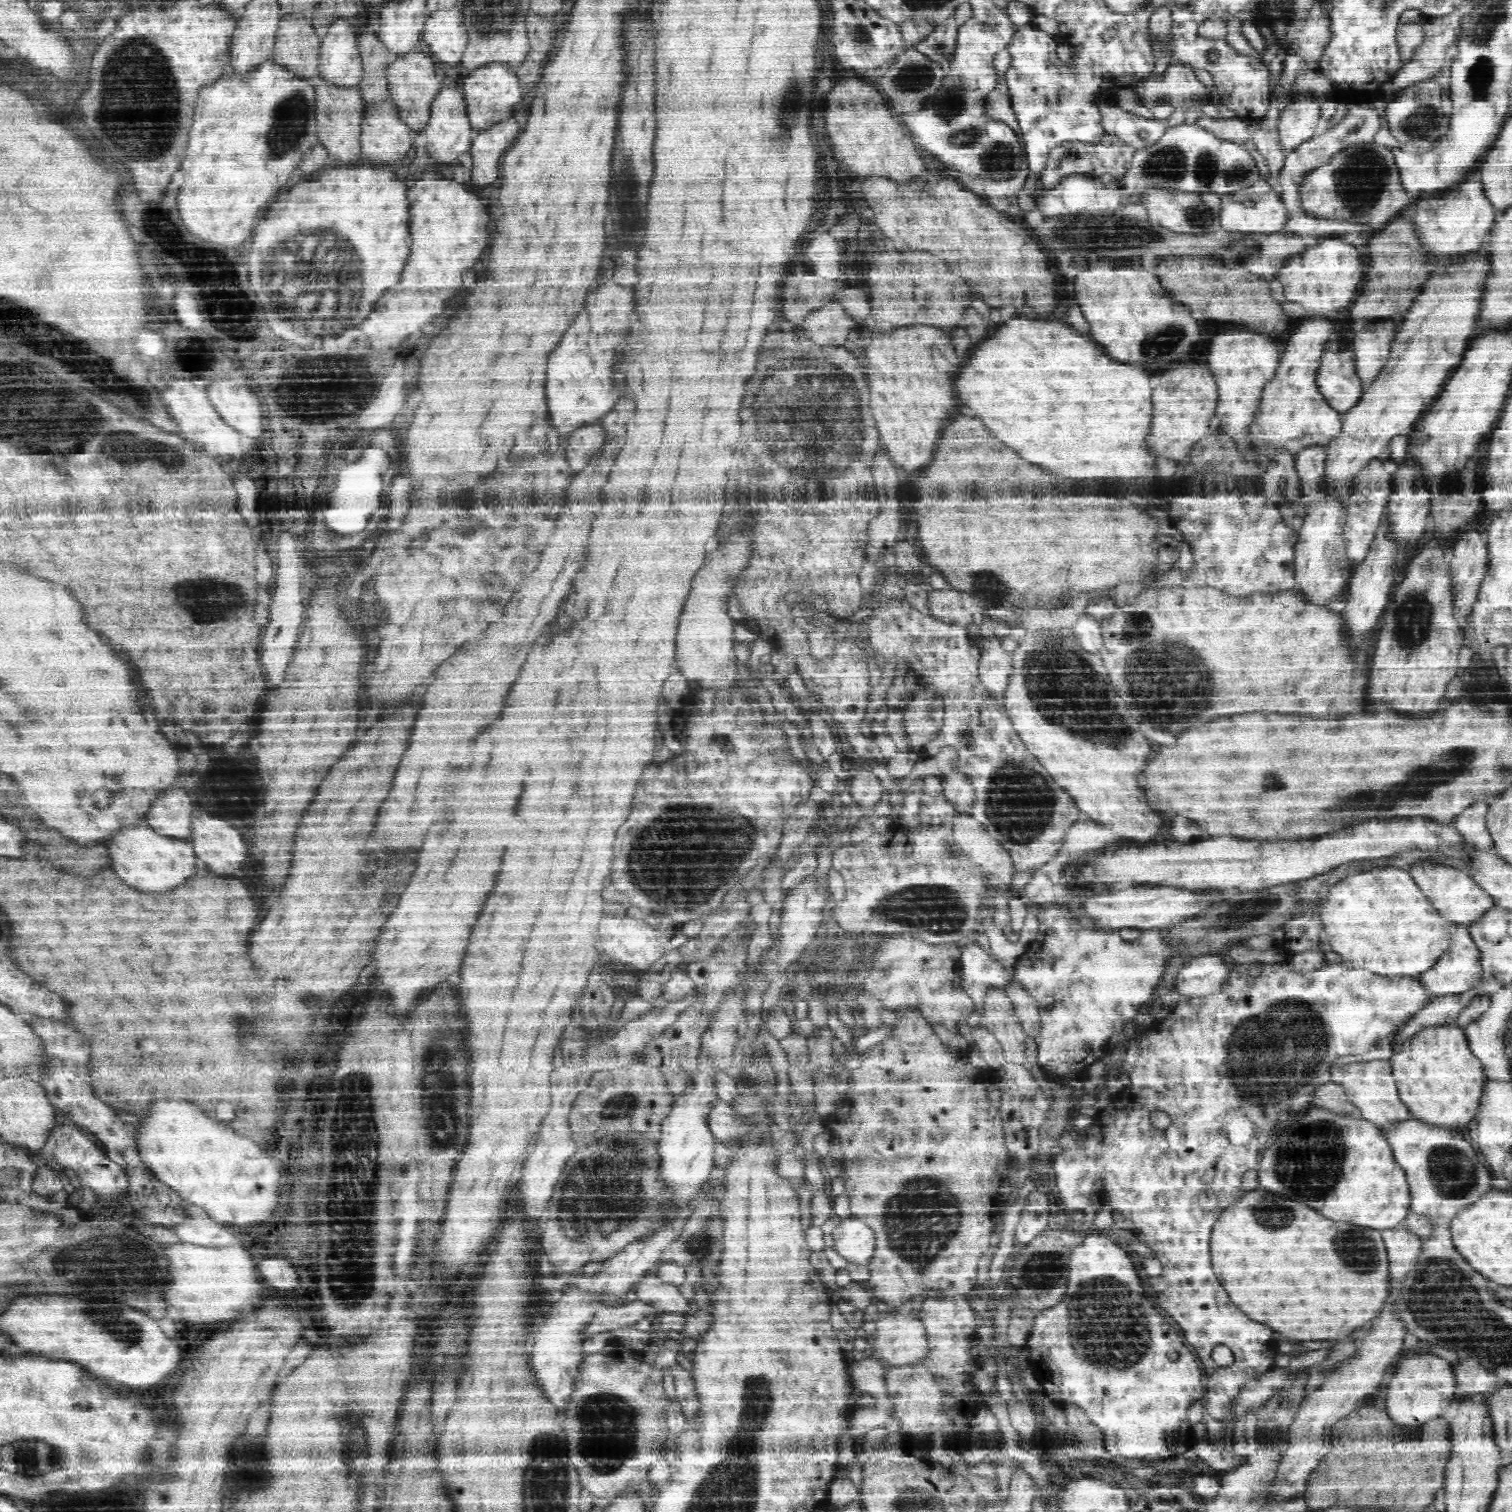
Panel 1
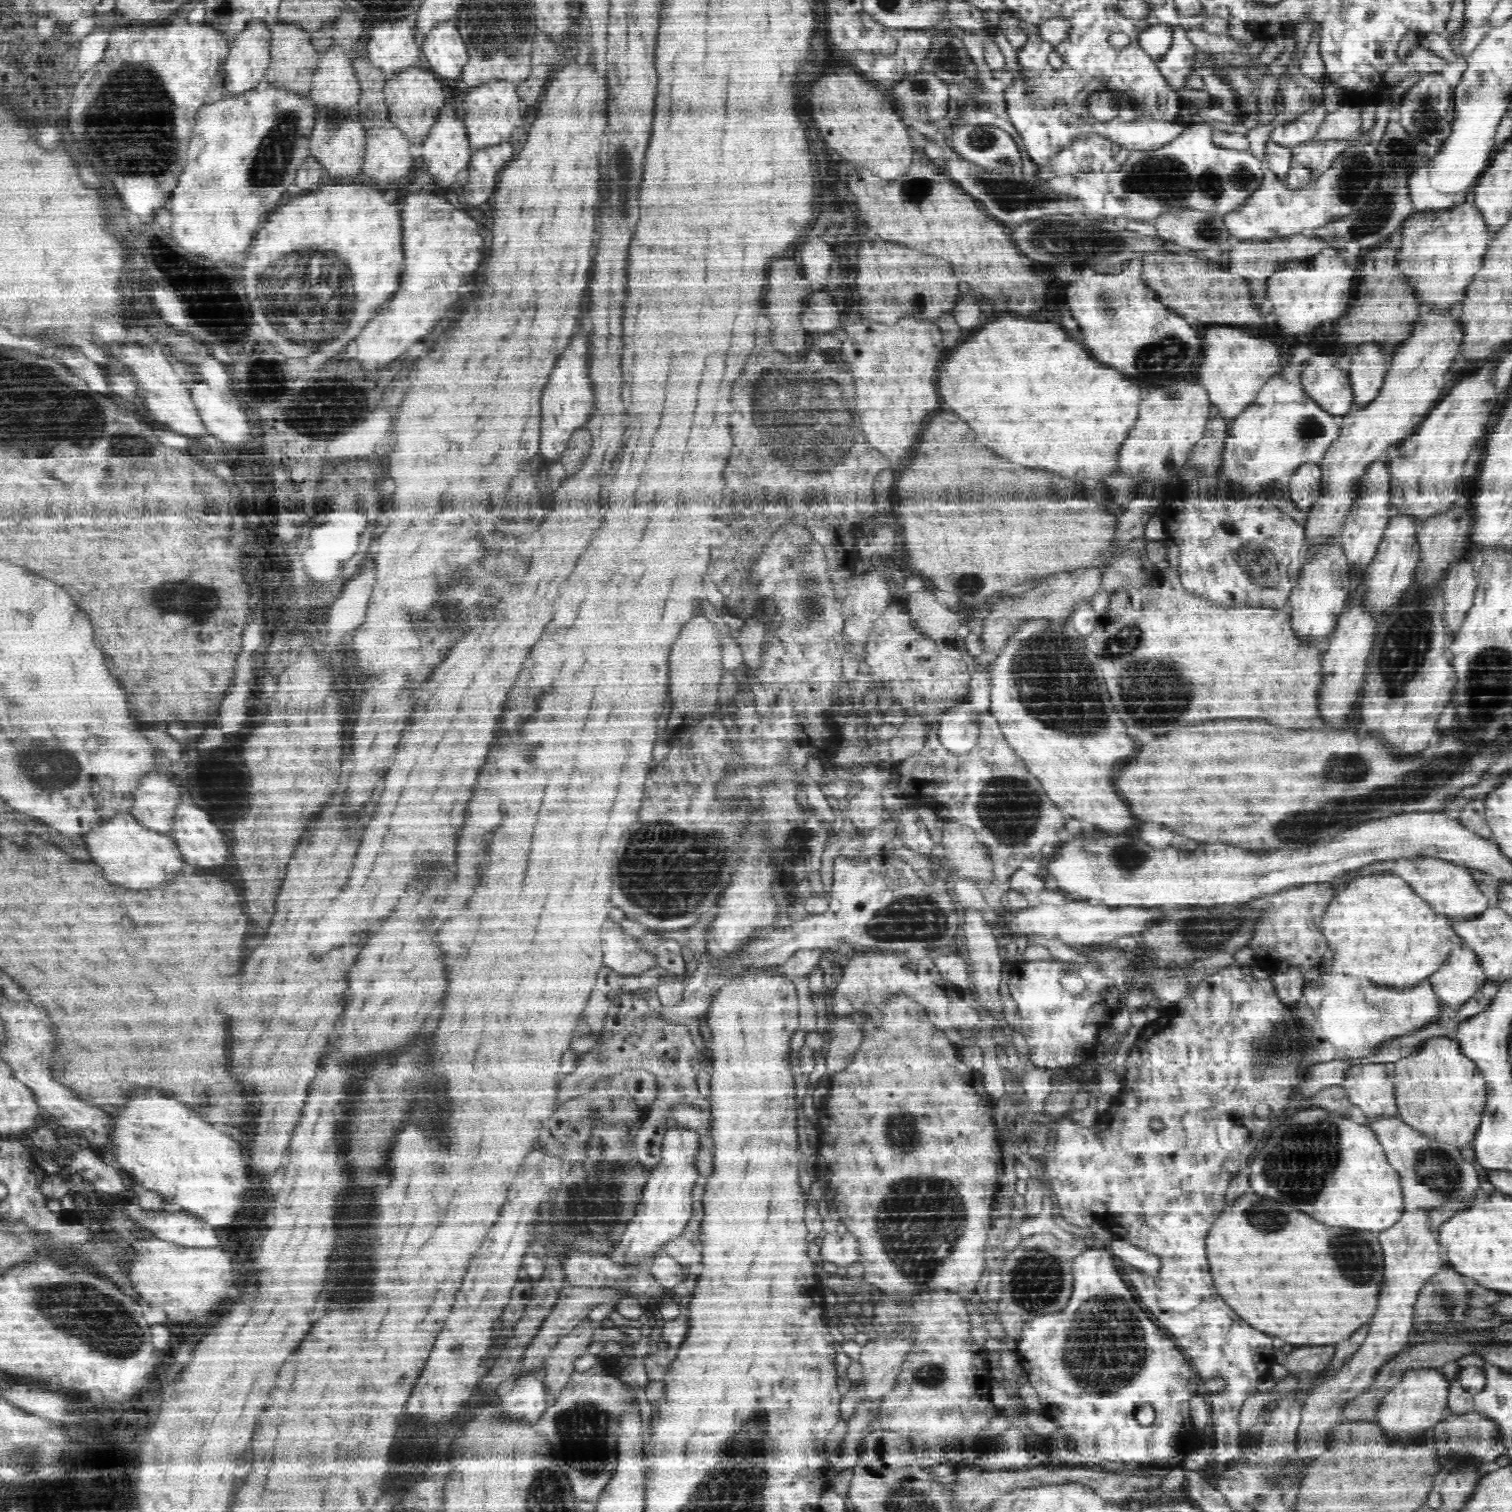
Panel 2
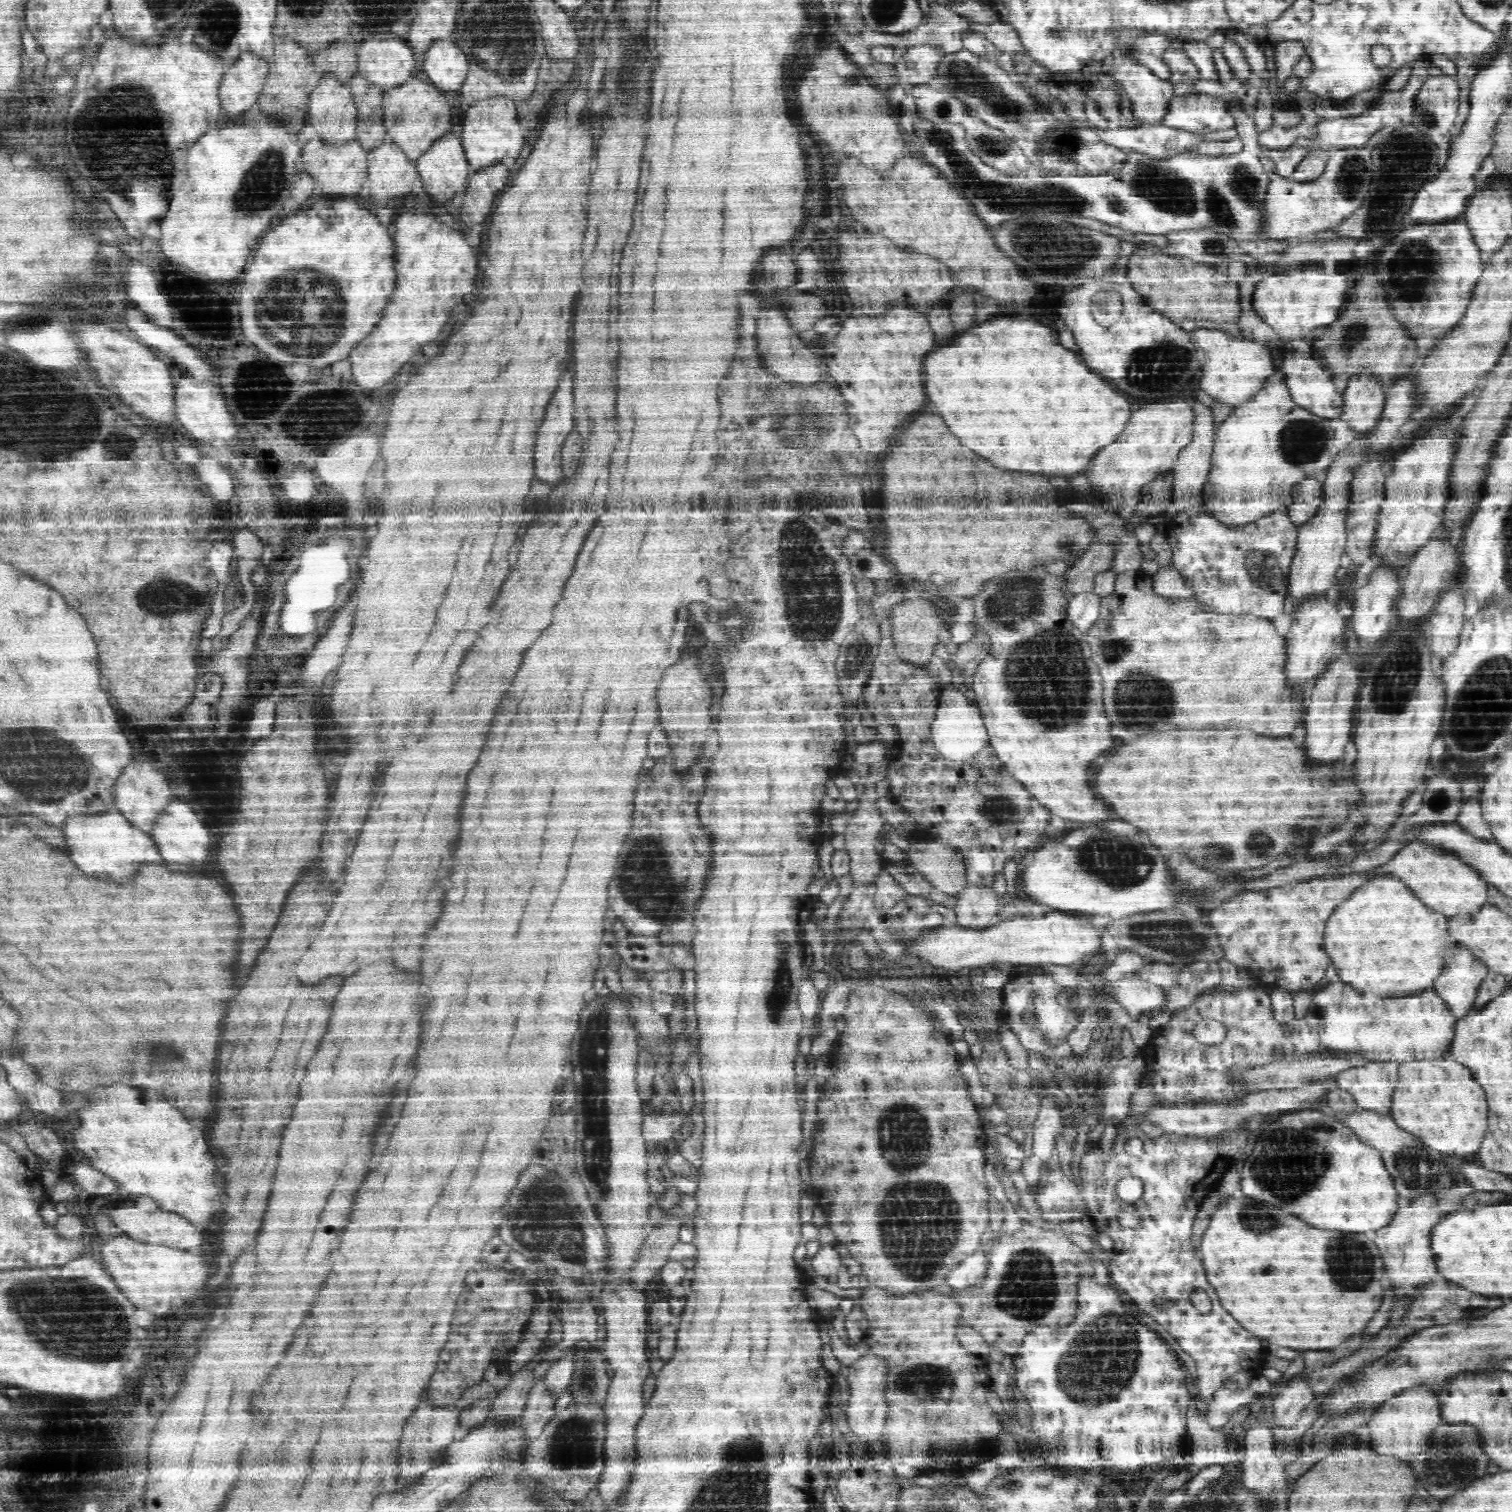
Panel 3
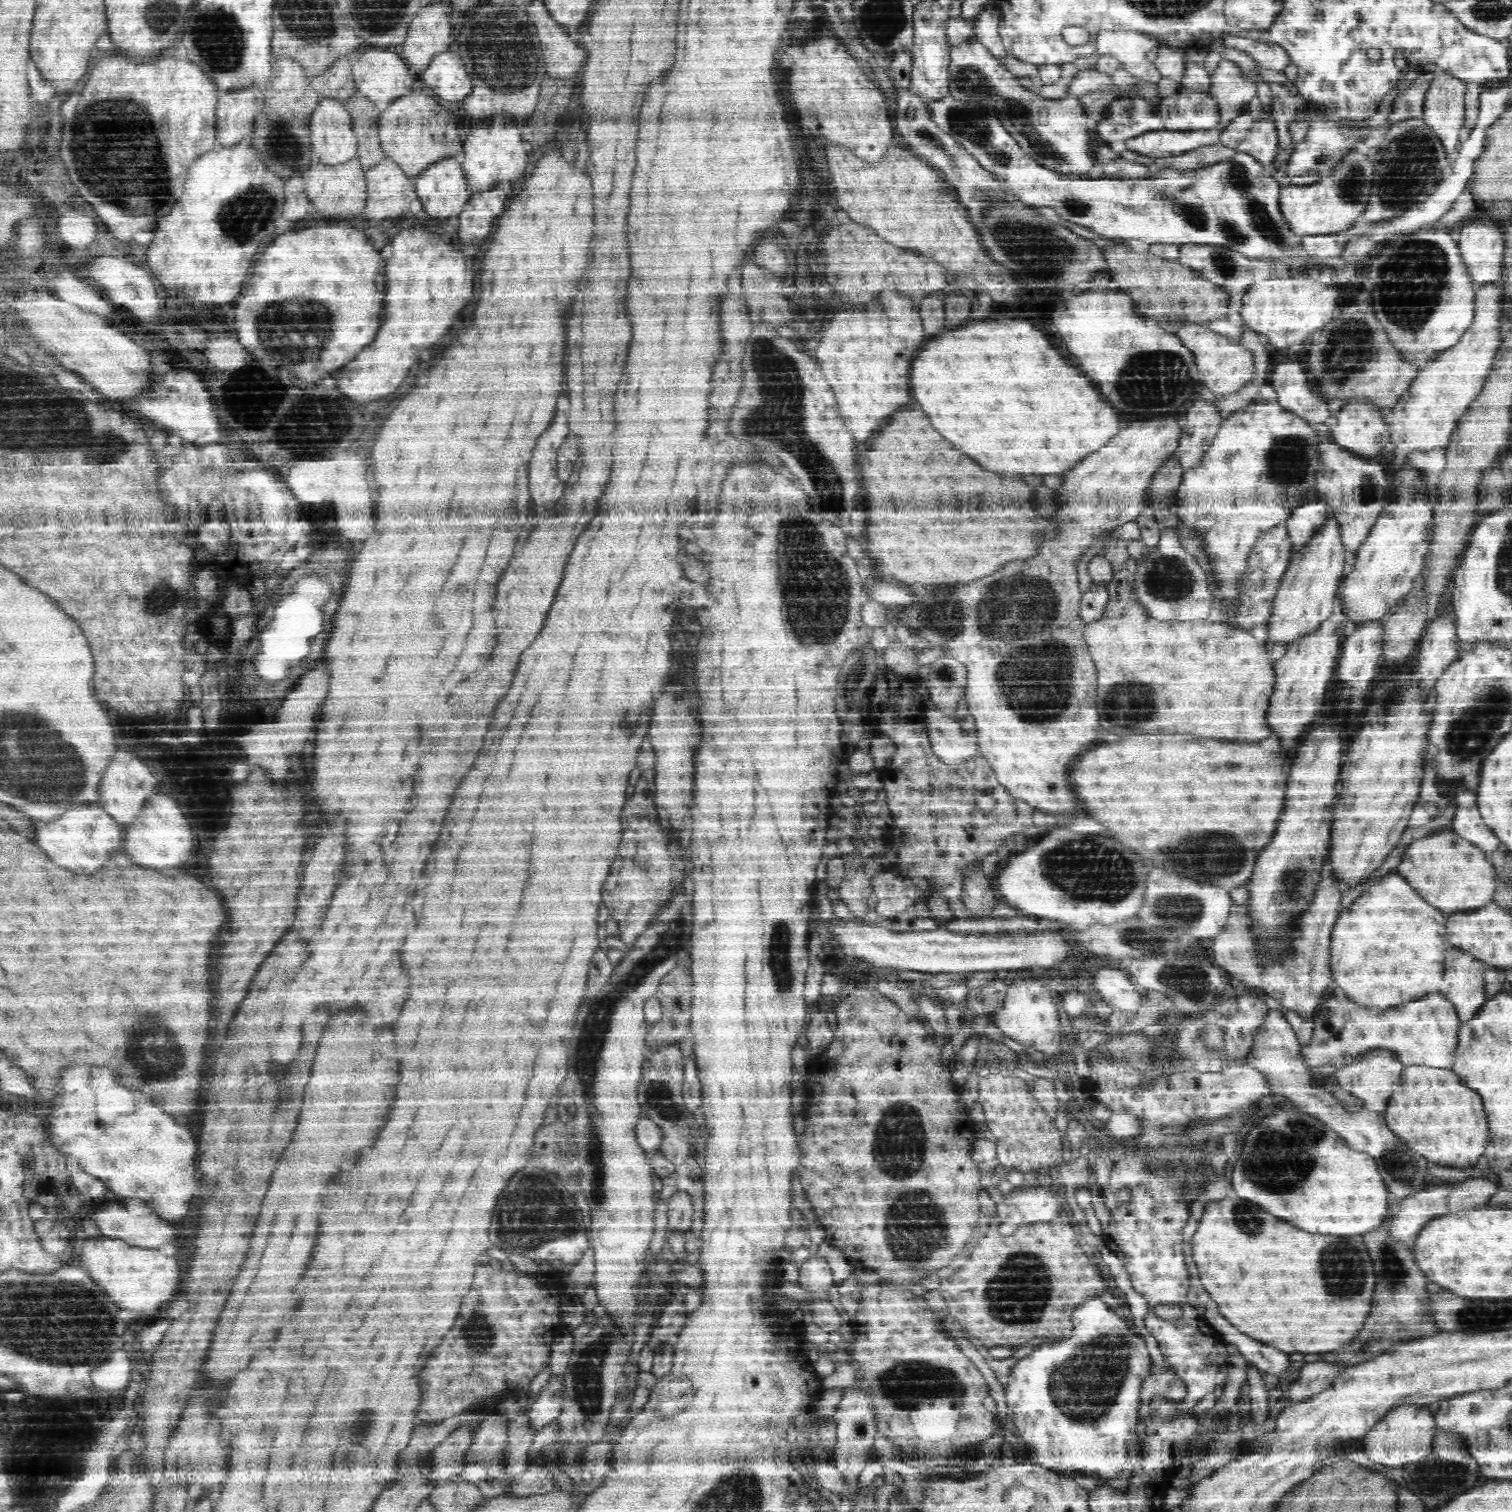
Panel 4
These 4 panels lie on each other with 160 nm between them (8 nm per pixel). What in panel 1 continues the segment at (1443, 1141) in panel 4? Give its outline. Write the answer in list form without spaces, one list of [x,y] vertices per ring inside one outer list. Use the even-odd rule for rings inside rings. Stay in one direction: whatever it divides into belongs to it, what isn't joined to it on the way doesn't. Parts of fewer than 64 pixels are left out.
[[[1447,1021],[1446,1024],[1424,1024],[1410,1036],[1406,1036],[1400,1042],[1400,1048],[1391,1059],[1393,1076],[1399,1089],[1401,1099],[1409,1106],[1413,1118],[1448,1126],[1454,1130],[1467,1125],[1474,1112],[1478,1111],[1480,1104],[1482,1084],[1484,1084],[1484,1068],[1480,1060],[1470,1049],[1469,1037],[1464,1027],[1455,1021]]]

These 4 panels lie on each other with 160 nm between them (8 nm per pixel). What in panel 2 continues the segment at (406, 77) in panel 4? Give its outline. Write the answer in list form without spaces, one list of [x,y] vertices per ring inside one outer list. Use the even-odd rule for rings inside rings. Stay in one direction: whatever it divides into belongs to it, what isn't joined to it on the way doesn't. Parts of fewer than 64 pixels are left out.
[[[416,14],[386,20],[372,31],[367,43],[367,55],[375,66],[381,66],[387,78],[399,69],[418,61],[420,39],[417,35]]]

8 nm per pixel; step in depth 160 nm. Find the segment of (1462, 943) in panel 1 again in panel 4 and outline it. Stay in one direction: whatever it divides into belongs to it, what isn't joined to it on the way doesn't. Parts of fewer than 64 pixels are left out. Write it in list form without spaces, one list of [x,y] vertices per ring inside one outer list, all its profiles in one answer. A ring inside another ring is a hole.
[[[1472,960],[1472,966],[1468,966],[1468,968],[1448,968],[1444,972],[1441,982],[1442,986],[1440,986],[1440,994],[1444,994],[1444,997],[1452,1003],[1460,1022],[1470,1020],[1488,999],[1484,995],[1483,978],[1489,968],[1490,966],[1485,962]]]

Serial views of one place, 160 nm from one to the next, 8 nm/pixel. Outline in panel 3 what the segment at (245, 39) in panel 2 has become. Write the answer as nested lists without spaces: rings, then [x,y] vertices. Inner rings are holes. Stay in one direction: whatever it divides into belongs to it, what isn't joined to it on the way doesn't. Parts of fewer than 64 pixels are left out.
[[[238,52],[226,70],[220,83],[222,109],[228,113],[242,112],[254,106],[258,100],[262,84],[268,76],[268,58],[262,58],[254,52]]]

